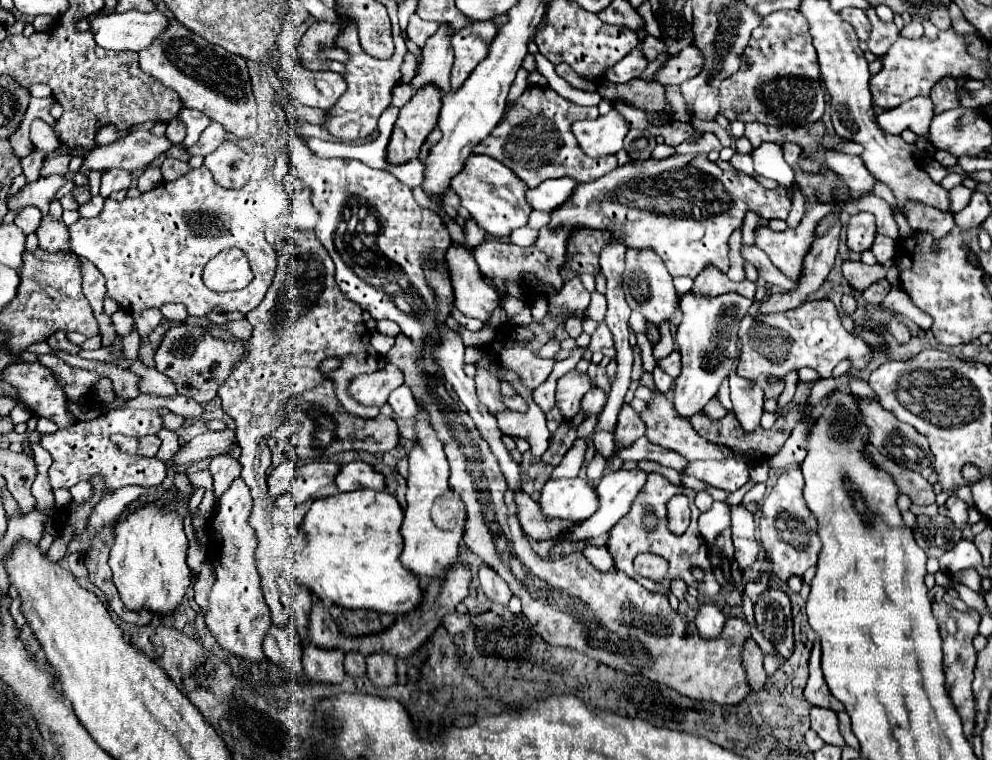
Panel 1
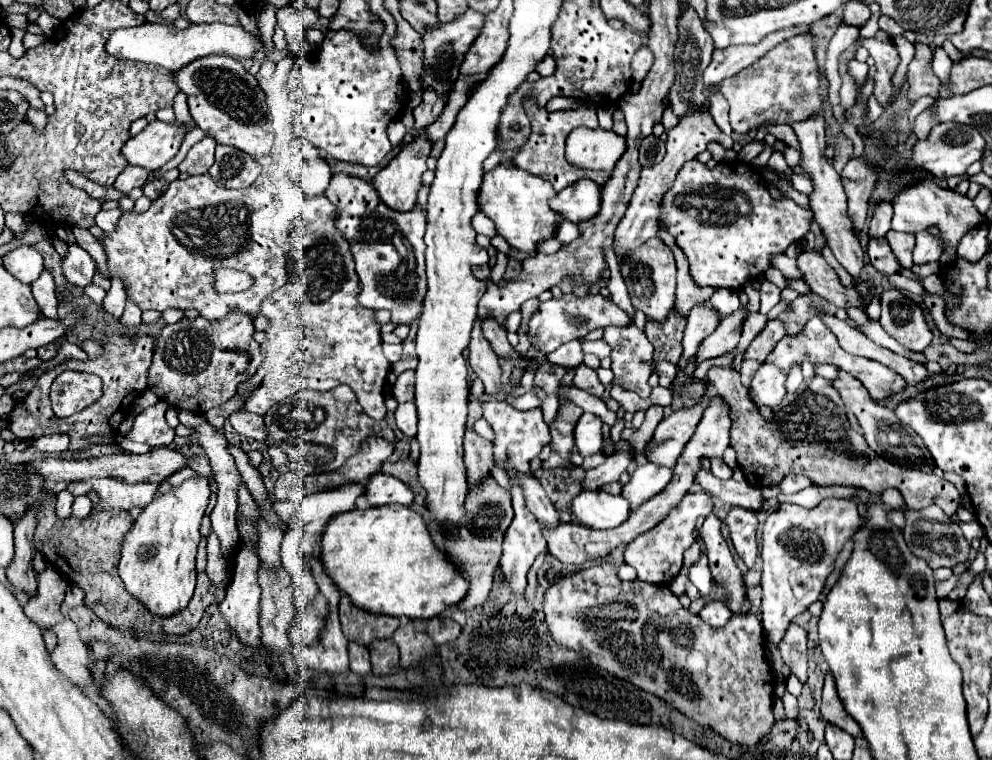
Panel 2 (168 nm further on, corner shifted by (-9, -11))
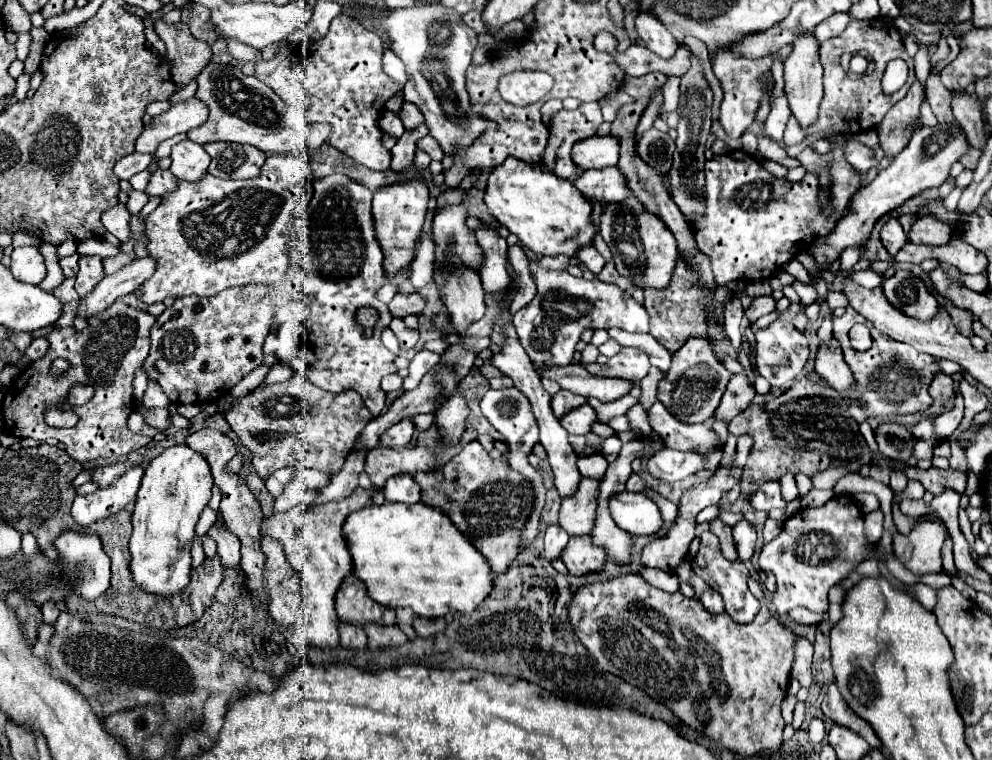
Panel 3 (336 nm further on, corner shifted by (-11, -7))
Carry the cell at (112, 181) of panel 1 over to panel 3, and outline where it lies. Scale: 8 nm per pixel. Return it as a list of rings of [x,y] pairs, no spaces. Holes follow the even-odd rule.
[[[132,152],[128,156],[124,156],[122,160],[116,162],[114,166],[114,172],[120,180],[130,180],[134,174],[146,170],[152,162],[152,156],[150,154],[140,154],[140,152]]]

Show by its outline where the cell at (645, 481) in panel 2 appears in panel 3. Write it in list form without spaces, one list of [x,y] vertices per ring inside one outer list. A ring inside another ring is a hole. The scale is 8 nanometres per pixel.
[[[662,448],[648,460],[646,468],[658,480],[678,482],[690,474],[696,474],[702,468],[714,472],[720,464],[720,458],[722,452],[716,452],[716,456],[696,456],[690,452],[676,452],[670,448]]]

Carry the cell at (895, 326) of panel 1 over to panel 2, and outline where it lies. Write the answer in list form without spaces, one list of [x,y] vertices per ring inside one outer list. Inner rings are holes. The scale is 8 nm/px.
[[[896,288],[882,292],[880,324],[900,344],[916,352],[922,352],[932,342],[932,330],[920,304]]]

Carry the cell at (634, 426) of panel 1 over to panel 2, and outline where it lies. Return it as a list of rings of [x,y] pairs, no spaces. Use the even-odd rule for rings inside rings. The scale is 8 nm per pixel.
[[[626,440],[616,442],[616,448],[618,448],[616,454],[608,456],[604,464],[600,464],[592,470],[586,470],[586,474],[582,478],[582,490],[600,490],[602,486],[616,482],[630,464],[628,446],[630,446],[630,442],[626,442]]]

